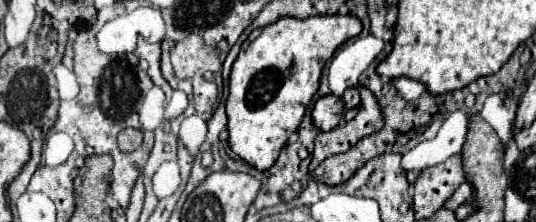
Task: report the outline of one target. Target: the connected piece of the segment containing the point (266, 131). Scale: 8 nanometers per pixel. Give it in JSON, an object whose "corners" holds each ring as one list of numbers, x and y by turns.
{"corners":[[312,16,312,18,280,18,274,24,268,24,264,28,256,28,250,32,250,36,244,40,238,58,232,64,230,70,230,84,228,84,228,98,226,98,226,114,228,114,228,146,230,154,234,158,244,160,246,164,268,170,290,134,294,134,300,126,300,120,306,112,306,106,310,104,312,96,318,90,320,76,324,64,332,58,338,46,342,46,346,40,358,36,362,32,362,24,356,16]]}

